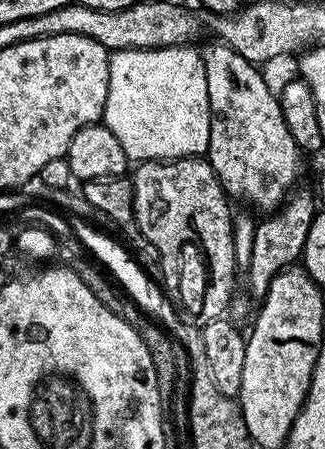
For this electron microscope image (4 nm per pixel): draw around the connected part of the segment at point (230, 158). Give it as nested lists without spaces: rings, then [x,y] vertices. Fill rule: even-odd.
[[[223,42],[213,43],[201,49],[204,78],[208,78],[208,102],[210,103],[208,159],[227,197],[235,201],[243,200],[244,203],[259,208],[259,213],[269,214],[281,208],[282,201],[297,185],[294,183],[302,172],[304,156],[299,152],[292,134],[288,134],[288,126],[284,122],[284,114],[278,105],[275,89],[273,87],[270,89],[266,85],[265,78],[257,72],[259,69],[242,58],[236,50],[230,48],[230,45]]]

